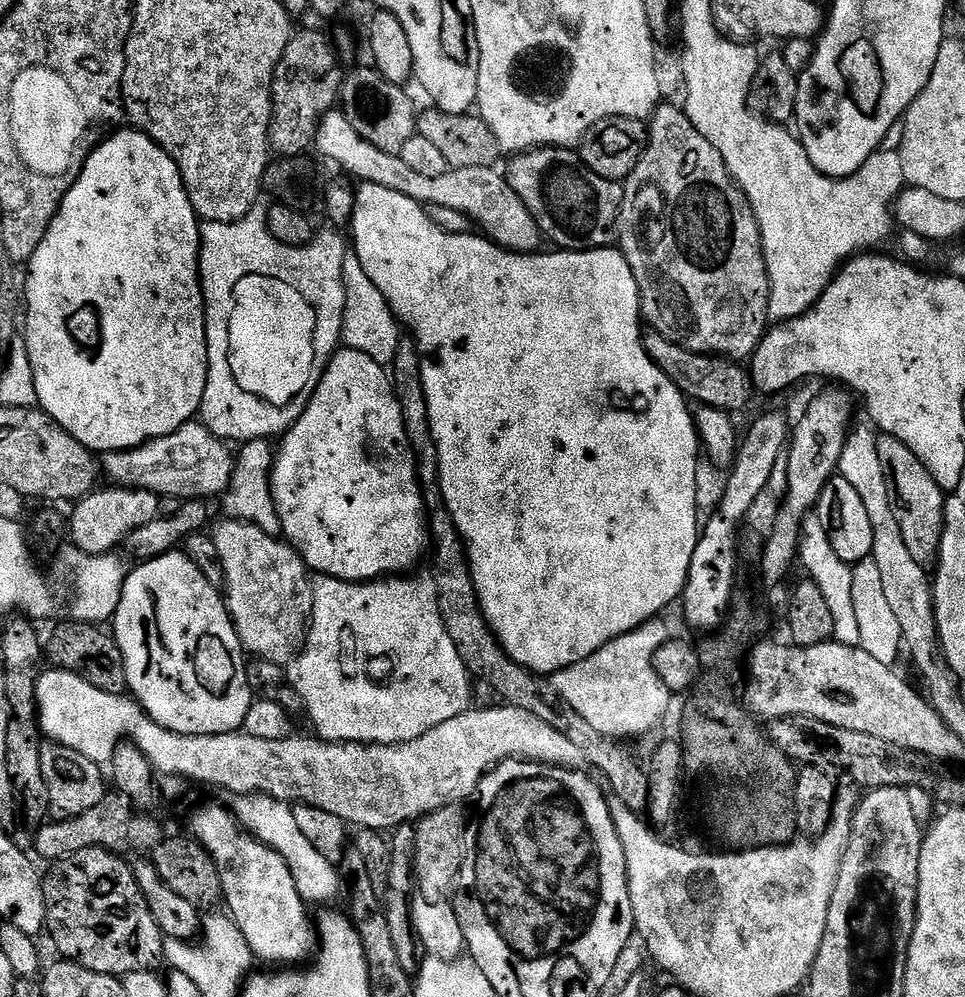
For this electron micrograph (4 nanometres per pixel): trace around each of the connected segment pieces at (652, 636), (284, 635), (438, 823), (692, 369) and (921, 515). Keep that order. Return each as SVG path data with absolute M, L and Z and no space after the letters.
M652 622L643 628L638 628L625 636L619 636L603 648L601 652L594 653L590 658L573 668L566 668L562 672L555 673L554 683L558 694L562 696L580 714L594 726L600 734L613 738L628 738L624 736L644 736L652 732L668 716L672 708L672 693L662 682L662 678L655 672L652 660L655 652L670 639L668 628L664 624Z
M224 518L224 521L216 529L214 528L211 529L210 535L217 547L222 570L225 571L224 588L228 613L232 615L236 633L239 634L245 649L251 655L253 652L257 656L255 658L257 661L266 664L295 665L309 647L310 629L313 627L316 614L314 580L308 565L305 564L299 552L280 536L266 534L266 530L247 524L245 520Z
M452 804L449 806L449 808L443 808L442 810L438 812L431 812L430 815L424 818L419 823L419 826L417 828L420 828L416 832L416 860L414 859L414 872L415 875L418 877L418 888L421 892L430 892L433 896L439 897L439 898L452 898L448 896L452 896L455 894L456 891L459 890L460 887L463 886L464 883L469 883L470 880L470 873L475 869L476 866L476 842L478 839L477 833L474 831L474 820L471 820L470 817L467 816L466 813L464 813L465 809L461 807L461 805L458 804Z
M655 330L645 335L644 348L648 351L648 357L680 387L680 391L689 401L696 403L697 400L697 405L737 414L736 412L742 411L752 400L752 373L743 363L722 356L701 356L686 350L680 344L670 342Z
M881 435L876 445L886 461L890 480L894 485L894 496L902 509L899 513L900 525L904 537L908 539L908 545L913 550L925 548L928 552L934 551L944 536L944 499L946 499L944 489L934 478L934 474L930 474L928 467L918 458L918 454L910 450L908 444L903 444L893 436Z

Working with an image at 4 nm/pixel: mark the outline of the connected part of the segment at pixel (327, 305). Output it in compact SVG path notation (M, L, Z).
M257 202L242 219L232 224L207 221L200 230L200 284L204 288L204 317L206 318L206 338L208 339L208 381L204 400L200 403L199 419L219 440L264 440L267 436L283 437L293 428L296 419L308 409L317 386L322 382L324 371L332 356L341 347L344 334L344 311L346 310L346 290L344 289L344 263L350 248L336 232L324 232L315 237L305 248L291 248L274 238L268 229L269 205Z

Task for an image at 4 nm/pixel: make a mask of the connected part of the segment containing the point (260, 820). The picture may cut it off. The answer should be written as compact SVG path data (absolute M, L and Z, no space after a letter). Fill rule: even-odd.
M241 796L233 799L233 804L230 804L231 811L234 813L237 820L249 829L256 839L264 844L269 844L278 855L288 863L290 870L294 874L294 880L298 886L298 894L309 905L328 904L331 900L336 900L340 896L340 891L345 891L346 884L340 881L340 872L333 861L327 860L322 854L318 854L318 850L314 850L314 846L310 842L310 838L306 838L306 834L302 834L302 829L298 826L298 818L295 811L283 800L275 800L272 796Z

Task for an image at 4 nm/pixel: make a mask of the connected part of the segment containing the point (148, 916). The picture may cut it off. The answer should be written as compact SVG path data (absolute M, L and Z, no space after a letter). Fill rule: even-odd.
M88 848L84 852L78 852L74 856L68 857L66 860L59 861L55 865L56 868L52 873L47 873L46 884L48 897L48 923L47 927L52 928L52 940L56 943L56 948L61 953L59 954L65 960L75 960L77 964L86 966L90 970L94 970L98 974L106 974L107 976L114 976L122 978L126 974L134 974L138 970L146 970L147 972L153 971L157 967L156 963L161 963L164 960L164 931L158 926L158 922L154 918L154 914L150 910L150 906L146 902L146 898L142 894L142 890L136 881L136 874L133 865L127 864L123 855L117 854L107 848Z

